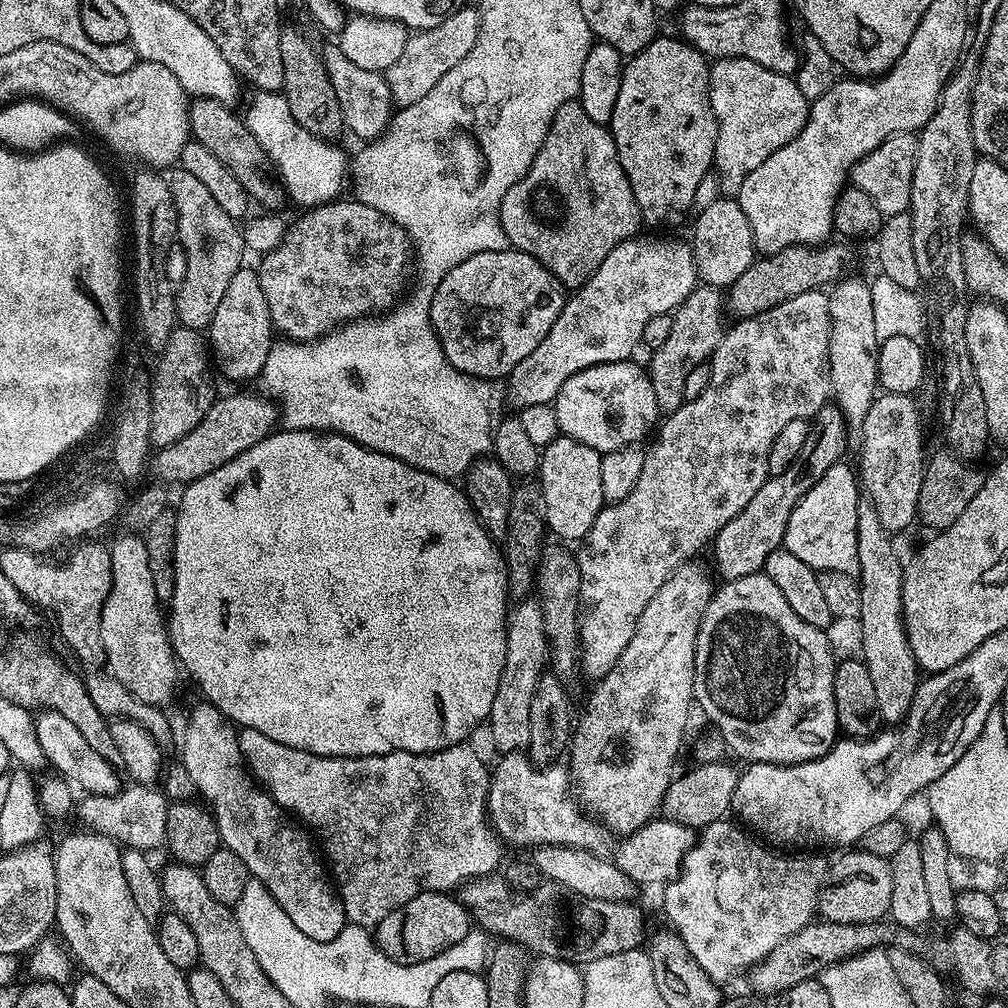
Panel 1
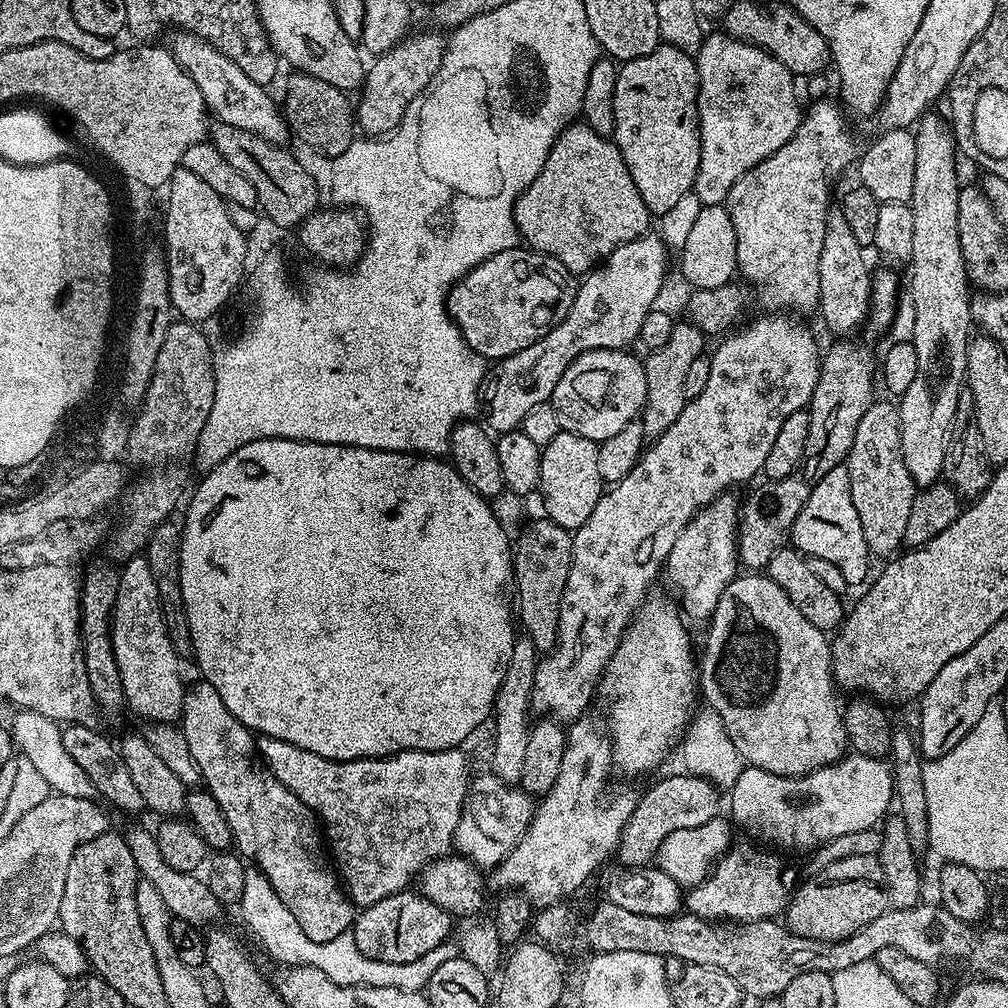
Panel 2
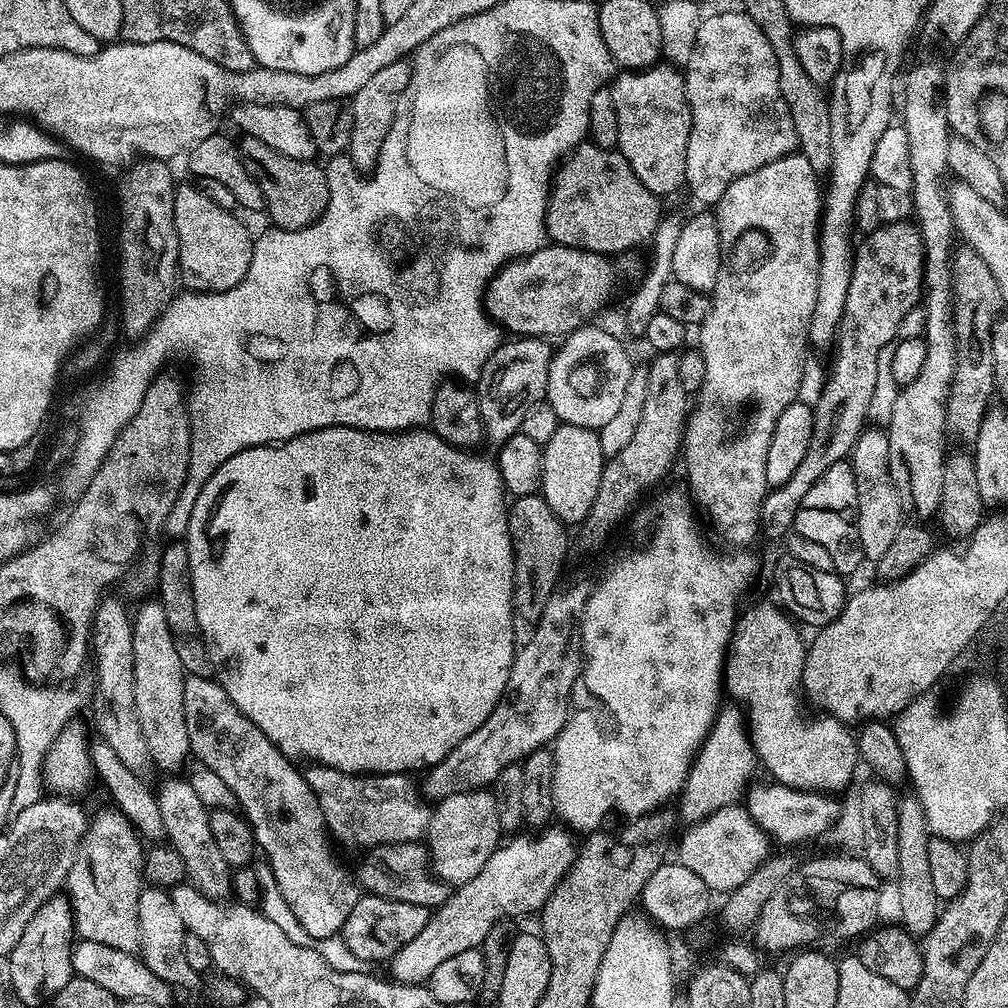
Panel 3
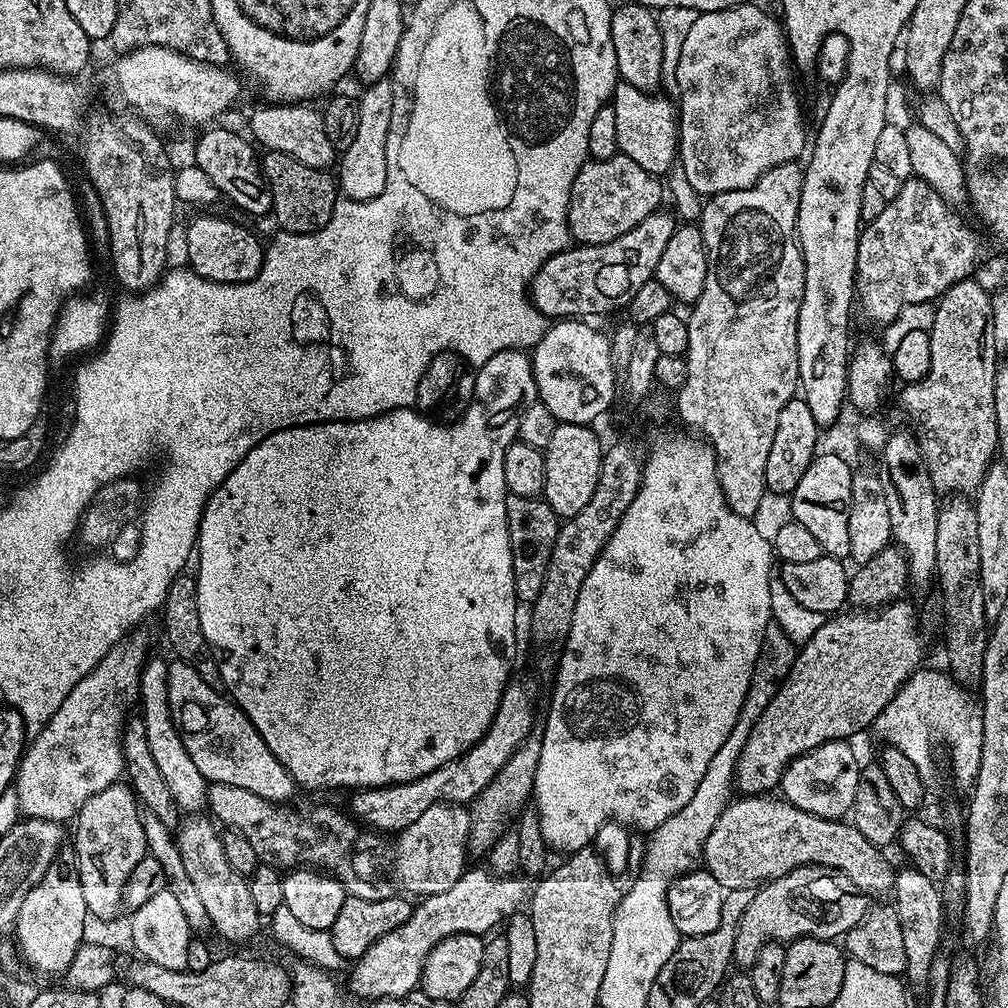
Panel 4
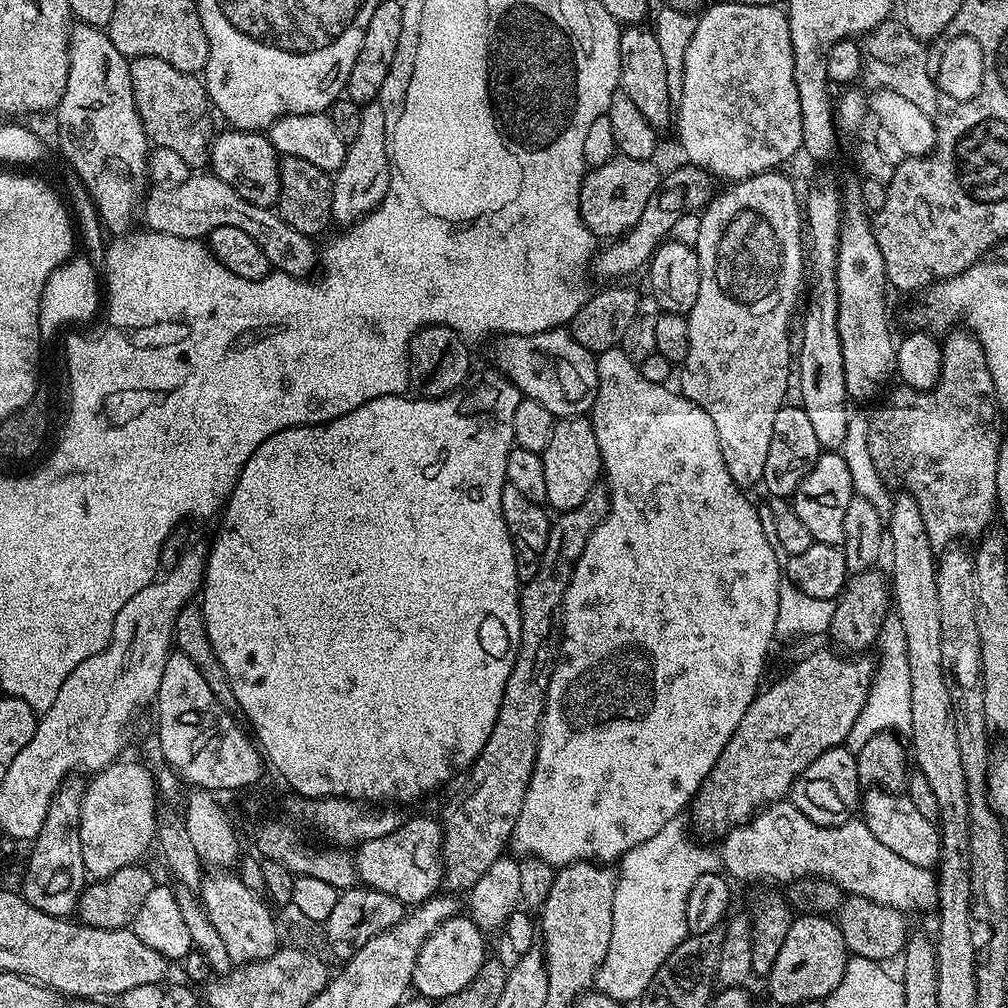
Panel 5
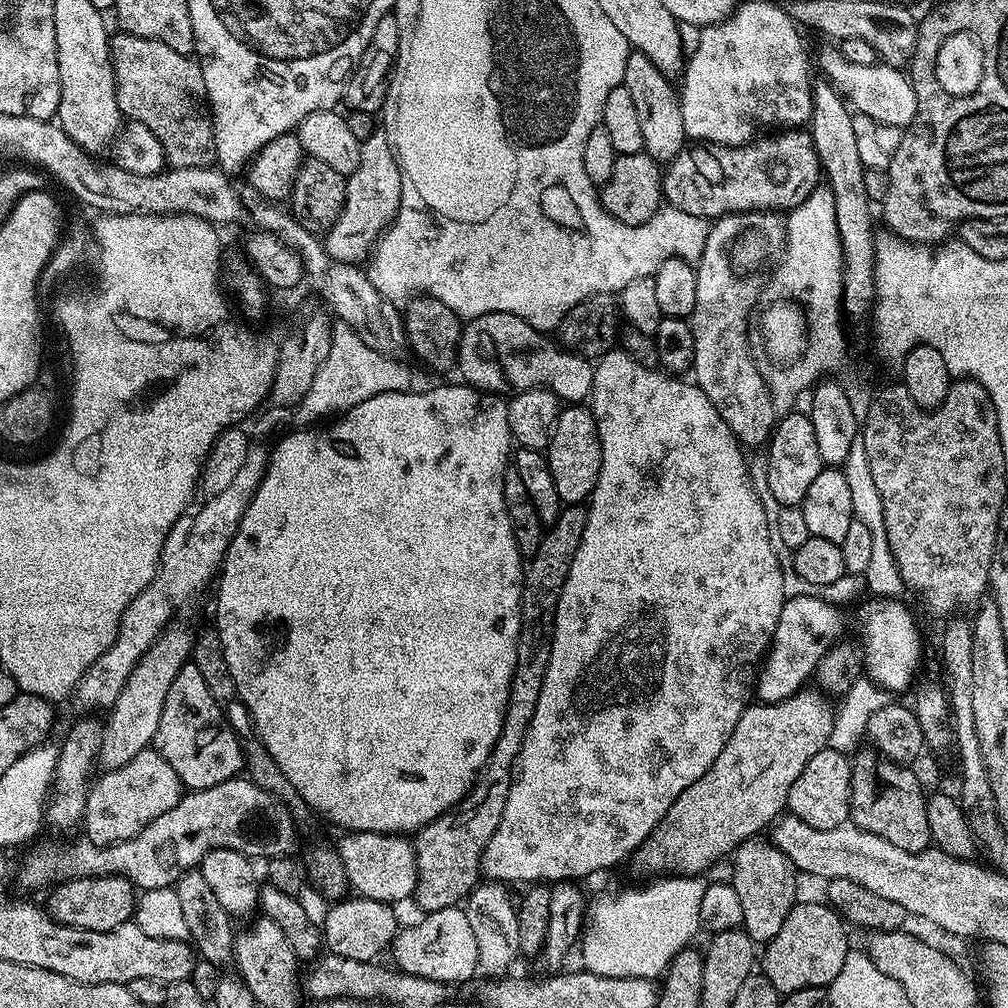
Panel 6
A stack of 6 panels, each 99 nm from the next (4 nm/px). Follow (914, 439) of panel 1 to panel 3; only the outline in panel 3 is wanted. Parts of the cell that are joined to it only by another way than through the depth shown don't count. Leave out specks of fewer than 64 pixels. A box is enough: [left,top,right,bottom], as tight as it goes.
[850,426,902,562]

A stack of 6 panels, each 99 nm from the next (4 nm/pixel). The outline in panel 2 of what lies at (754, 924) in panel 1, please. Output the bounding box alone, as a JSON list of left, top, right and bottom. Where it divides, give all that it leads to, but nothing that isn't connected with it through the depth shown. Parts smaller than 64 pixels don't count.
[686,844,790,922]

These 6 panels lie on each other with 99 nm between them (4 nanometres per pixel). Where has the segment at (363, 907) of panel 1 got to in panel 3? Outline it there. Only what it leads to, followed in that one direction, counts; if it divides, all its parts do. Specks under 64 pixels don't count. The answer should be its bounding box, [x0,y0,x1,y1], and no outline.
[302,763,432,850]

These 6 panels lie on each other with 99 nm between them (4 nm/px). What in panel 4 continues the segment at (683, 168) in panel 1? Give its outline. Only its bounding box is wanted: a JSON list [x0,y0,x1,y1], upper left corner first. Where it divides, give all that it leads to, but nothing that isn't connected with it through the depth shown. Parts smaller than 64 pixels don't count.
[610,83,680,177]

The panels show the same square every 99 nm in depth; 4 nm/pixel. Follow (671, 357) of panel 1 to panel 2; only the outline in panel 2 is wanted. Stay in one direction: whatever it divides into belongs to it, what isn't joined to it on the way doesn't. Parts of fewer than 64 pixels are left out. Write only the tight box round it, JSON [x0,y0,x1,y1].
[642,322,706,438]

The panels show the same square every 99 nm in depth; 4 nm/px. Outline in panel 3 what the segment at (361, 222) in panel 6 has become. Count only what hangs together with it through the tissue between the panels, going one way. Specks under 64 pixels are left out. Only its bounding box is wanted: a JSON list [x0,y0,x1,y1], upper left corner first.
[347,60,412,174]

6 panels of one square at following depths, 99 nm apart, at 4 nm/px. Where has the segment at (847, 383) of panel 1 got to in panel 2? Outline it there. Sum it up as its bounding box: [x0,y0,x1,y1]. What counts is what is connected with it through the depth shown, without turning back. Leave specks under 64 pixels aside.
[818,202,872,338]

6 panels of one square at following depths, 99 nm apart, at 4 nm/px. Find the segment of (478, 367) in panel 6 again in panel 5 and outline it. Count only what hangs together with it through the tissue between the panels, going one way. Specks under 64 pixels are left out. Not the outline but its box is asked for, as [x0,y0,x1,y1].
[495,328,598,418]

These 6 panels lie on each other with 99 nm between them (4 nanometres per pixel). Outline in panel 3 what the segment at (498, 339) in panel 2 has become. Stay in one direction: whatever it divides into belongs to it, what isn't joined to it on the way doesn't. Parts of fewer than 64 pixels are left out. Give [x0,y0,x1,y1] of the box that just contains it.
[484,243,616,338]

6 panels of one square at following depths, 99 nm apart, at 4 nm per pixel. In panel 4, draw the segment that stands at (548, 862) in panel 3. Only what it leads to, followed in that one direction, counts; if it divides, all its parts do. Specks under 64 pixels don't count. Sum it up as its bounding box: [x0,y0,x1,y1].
[347,866,530,1000]

